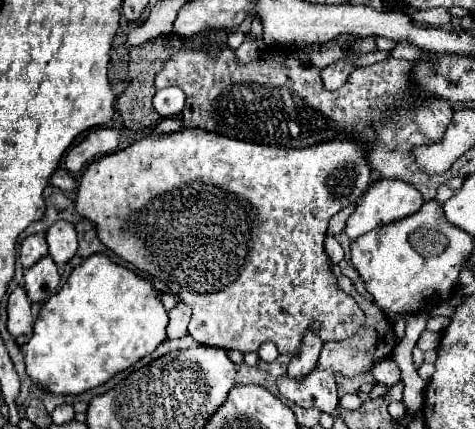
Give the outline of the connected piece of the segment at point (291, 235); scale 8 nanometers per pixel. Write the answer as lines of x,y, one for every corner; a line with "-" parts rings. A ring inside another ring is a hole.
181,129
175,133
151,131
147,137
135,141
127,149
115,151
87,165
87,169
77,179
79,185
75,189
75,209
79,215
83,215
95,225
97,237
105,247
109,247
127,263
135,265
147,277
155,277
163,281
171,289
171,293
179,297
179,301
191,307
193,317
189,323
189,335
197,343
251,353
251,351
257,351
263,343
271,341
275,343
279,355
295,357
301,351
305,331
309,331
311,325
317,321
321,323
321,327
315,333
321,337
323,343
353,337
365,323
363,309
353,301
351,295
347,295
345,291
337,287
337,277
333,275
329,257
323,249
329,219
341,209
345,209
347,205
357,203
357,199
369,189
371,171
367,169
367,163
363,161
363,157
365,157
363,147
347,139
335,139
323,145
315,145
311,149
275,149
269,145
251,145
247,141
217,137
215,133
203,133
201,129

